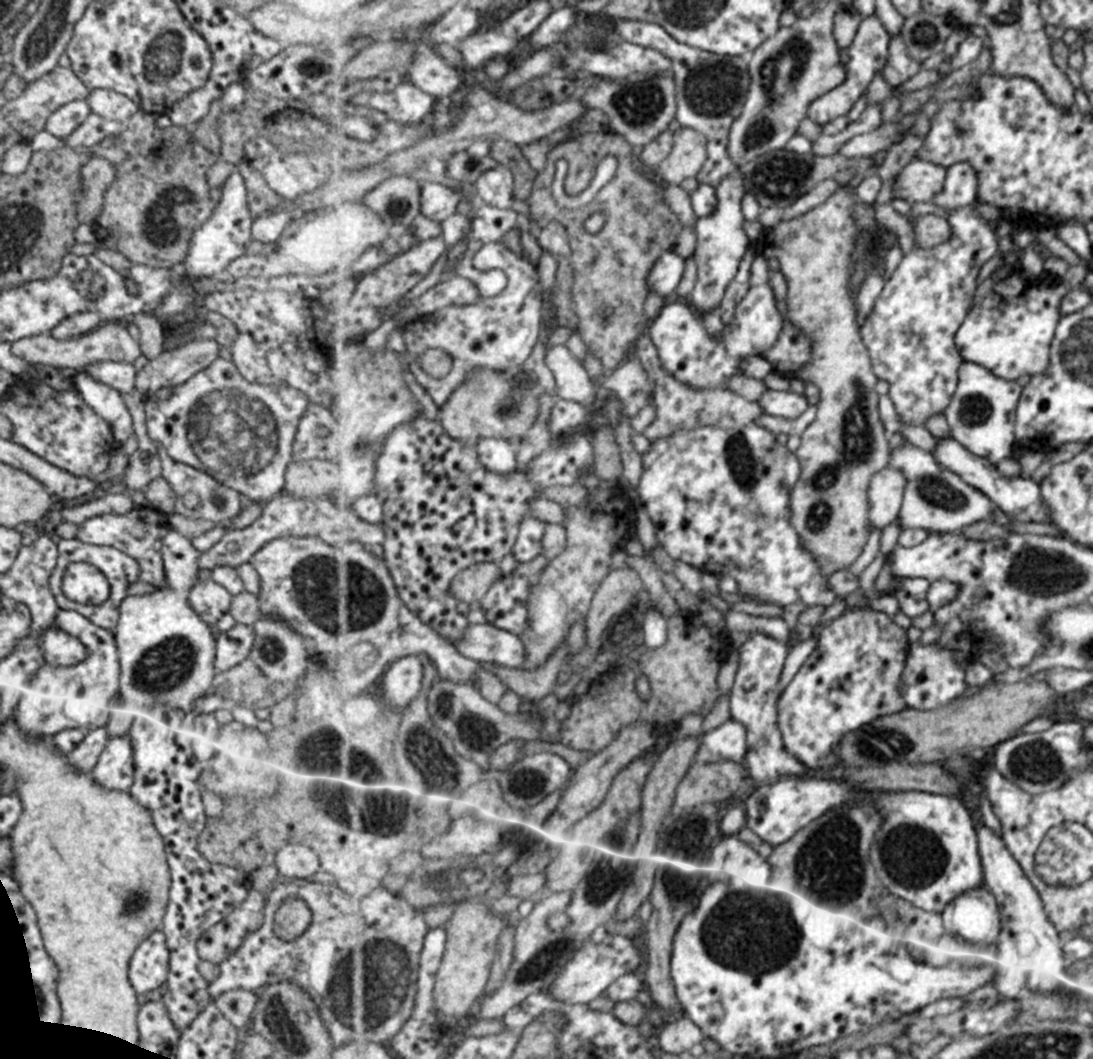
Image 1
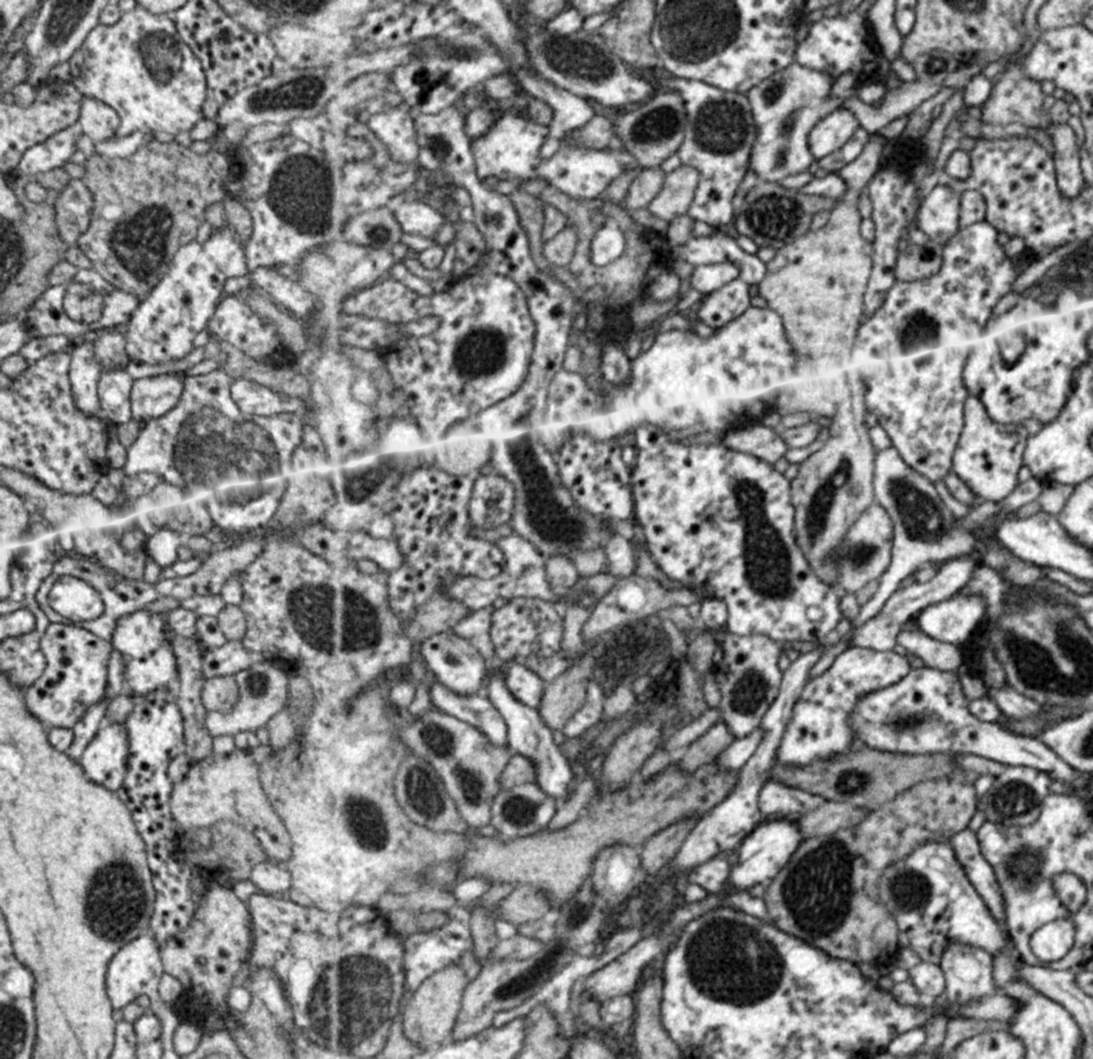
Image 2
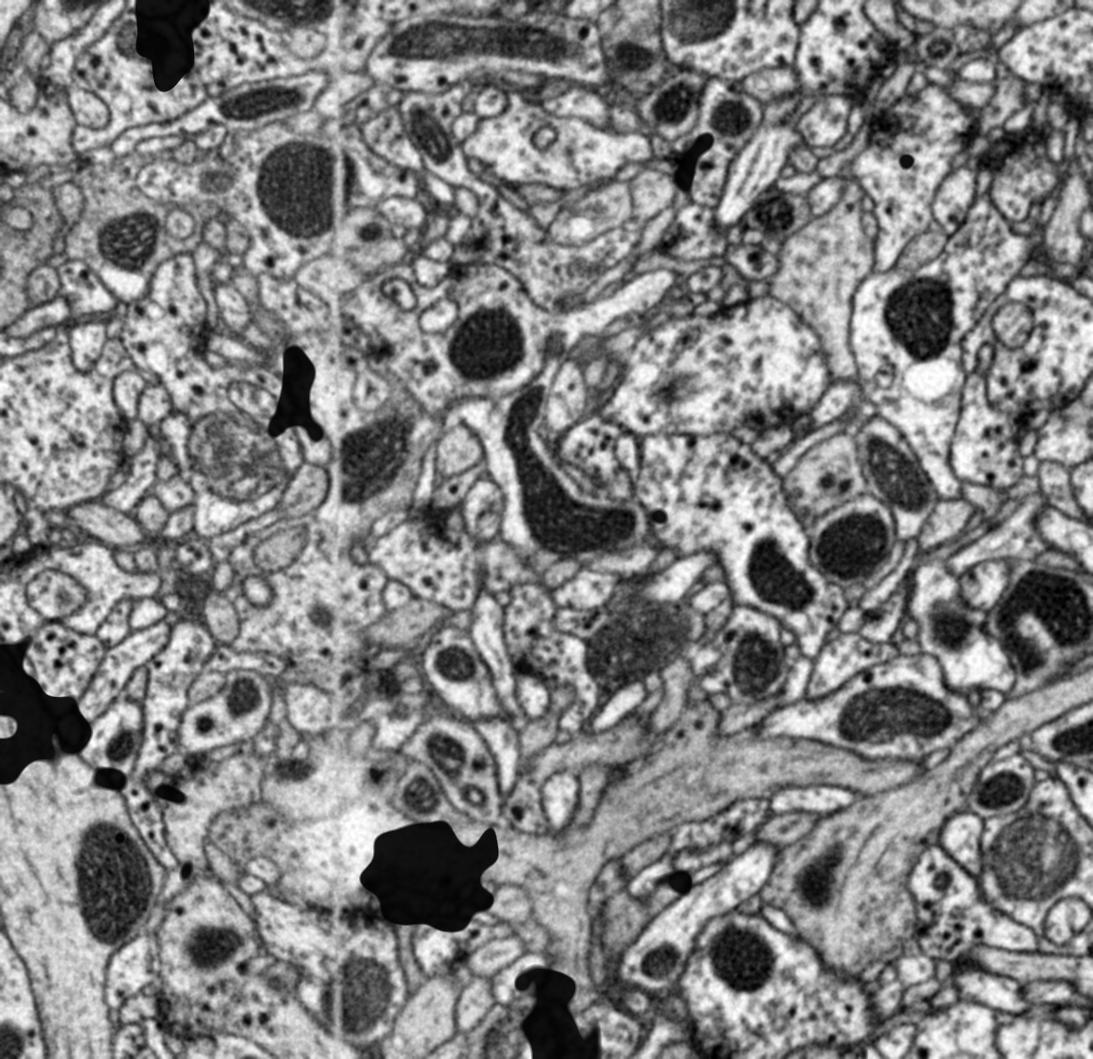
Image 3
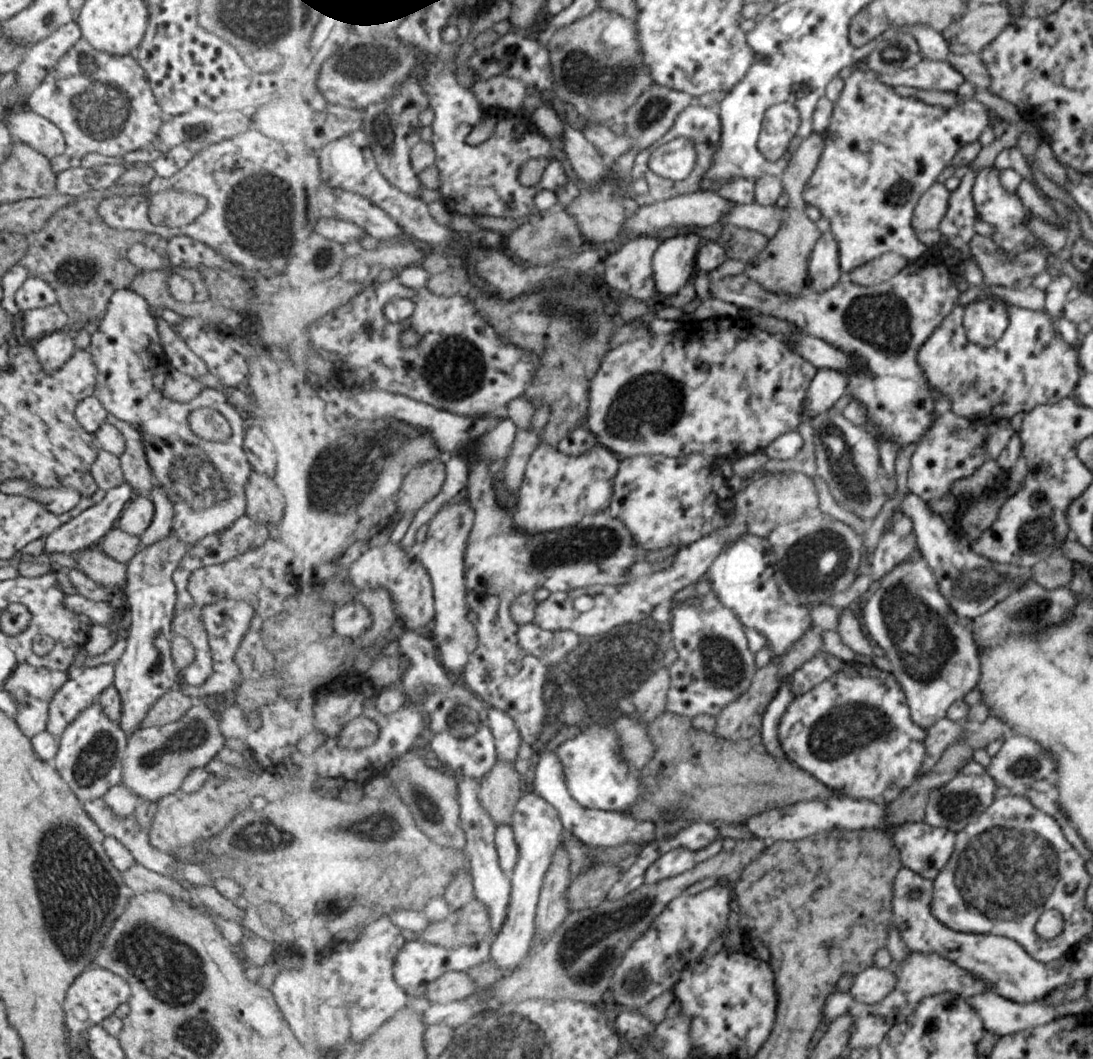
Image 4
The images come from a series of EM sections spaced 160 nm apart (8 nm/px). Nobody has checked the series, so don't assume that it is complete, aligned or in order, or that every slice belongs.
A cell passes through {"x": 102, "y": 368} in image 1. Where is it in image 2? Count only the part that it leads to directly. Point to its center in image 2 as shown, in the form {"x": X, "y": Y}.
{"x": 114, "y": 388}

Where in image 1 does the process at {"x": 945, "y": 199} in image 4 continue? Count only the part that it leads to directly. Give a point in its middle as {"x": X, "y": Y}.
{"x": 920, "y": 182}

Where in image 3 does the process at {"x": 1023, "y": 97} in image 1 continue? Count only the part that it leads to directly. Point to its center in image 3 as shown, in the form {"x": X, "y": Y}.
{"x": 1022, "y": 175}

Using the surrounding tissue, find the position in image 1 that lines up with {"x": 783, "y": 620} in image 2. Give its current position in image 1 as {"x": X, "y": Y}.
{"x": 788, "y": 586}

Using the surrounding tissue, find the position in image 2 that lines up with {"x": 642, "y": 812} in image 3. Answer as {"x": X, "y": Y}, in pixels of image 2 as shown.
{"x": 641, "y": 817}

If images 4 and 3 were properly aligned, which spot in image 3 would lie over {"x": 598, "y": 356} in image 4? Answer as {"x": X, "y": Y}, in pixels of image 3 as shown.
{"x": 634, "y": 334}

